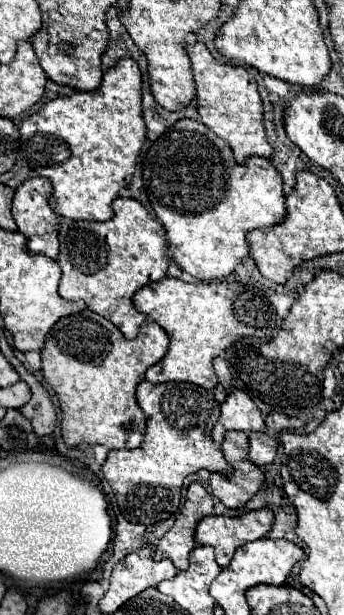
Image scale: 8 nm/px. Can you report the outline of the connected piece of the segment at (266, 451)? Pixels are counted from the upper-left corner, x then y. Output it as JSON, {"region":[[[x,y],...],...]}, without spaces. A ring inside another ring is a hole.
{"region":[[[250,433],[248,437],[250,437],[250,461],[258,467],[274,463],[278,441],[268,437],[266,433]]]}

